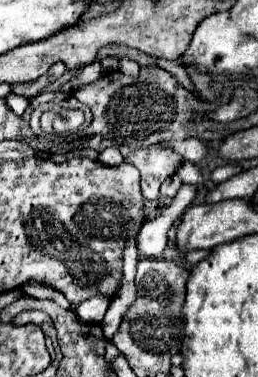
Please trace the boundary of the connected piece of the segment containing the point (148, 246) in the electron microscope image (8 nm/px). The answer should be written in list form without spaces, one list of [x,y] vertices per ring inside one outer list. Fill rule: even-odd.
[[[182,185],[176,197],[172,199],[172,203],[162,211],[162,215],[142,225],[138,233],[138,241],[136,241],[140,257],[160,257],[164,253],[164,249],[168,247],[170,227],[184,213],[184,209],[194,201],[194,197],[196,197],[196,187]]]

